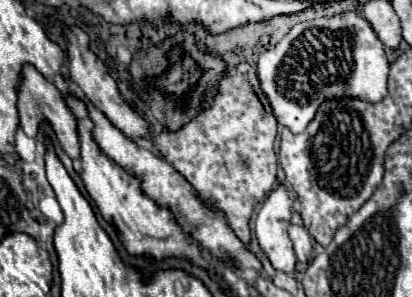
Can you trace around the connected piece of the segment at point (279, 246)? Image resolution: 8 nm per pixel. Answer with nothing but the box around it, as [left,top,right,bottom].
[254,184,296,274]

